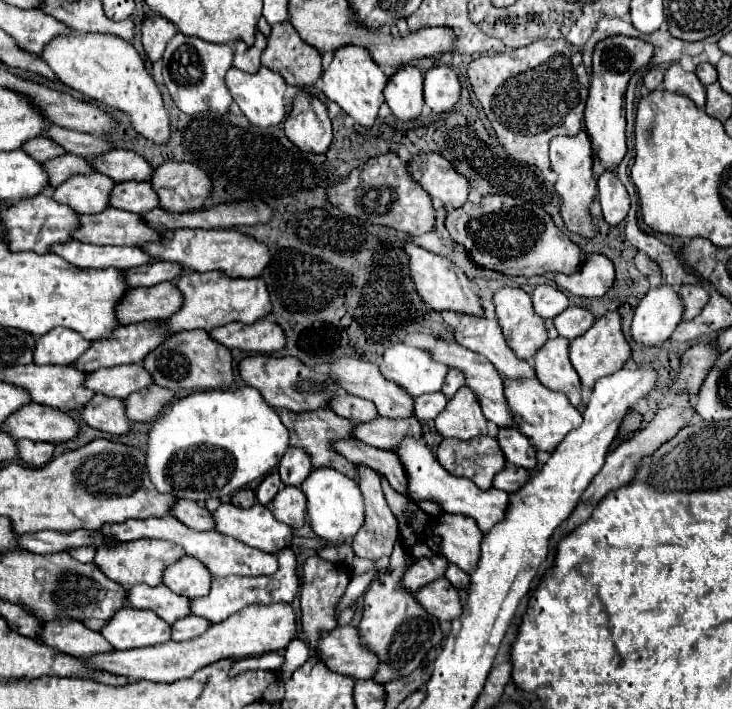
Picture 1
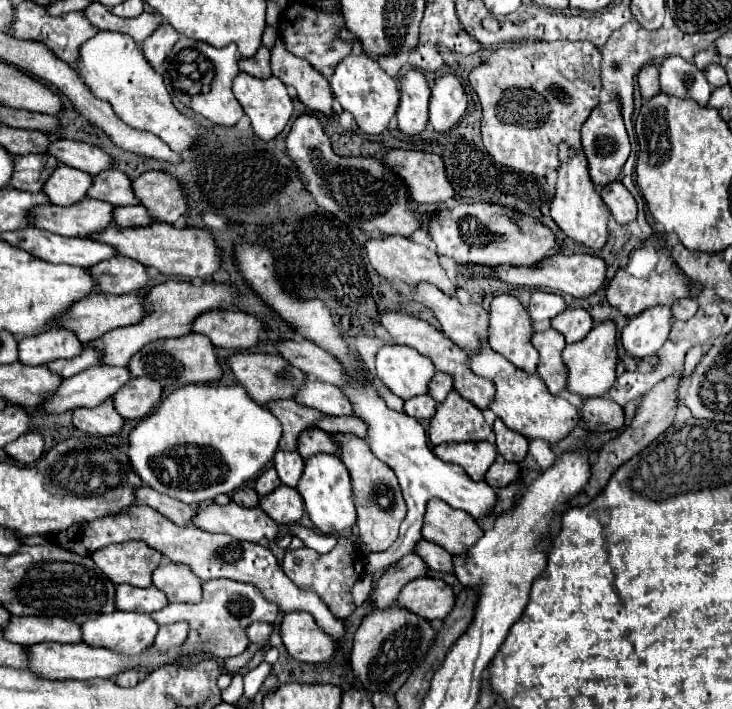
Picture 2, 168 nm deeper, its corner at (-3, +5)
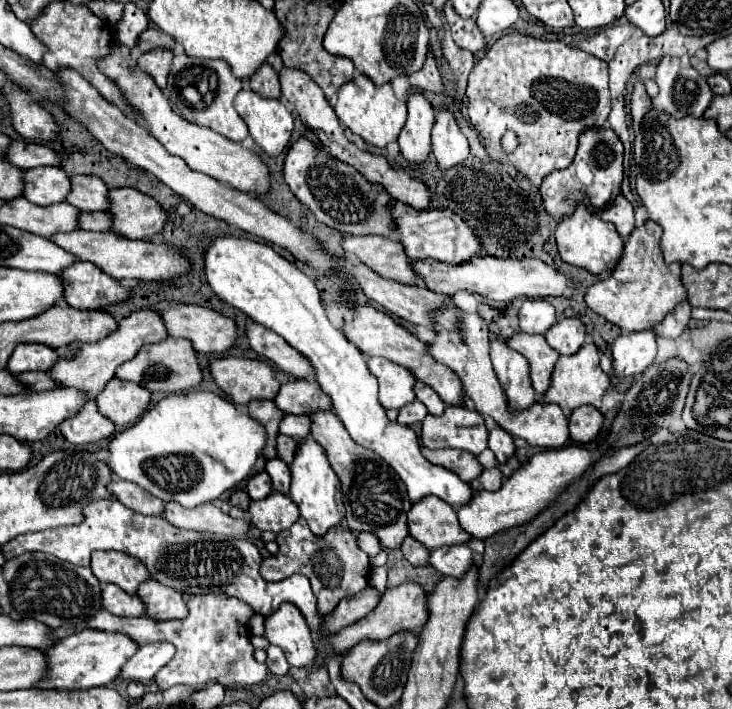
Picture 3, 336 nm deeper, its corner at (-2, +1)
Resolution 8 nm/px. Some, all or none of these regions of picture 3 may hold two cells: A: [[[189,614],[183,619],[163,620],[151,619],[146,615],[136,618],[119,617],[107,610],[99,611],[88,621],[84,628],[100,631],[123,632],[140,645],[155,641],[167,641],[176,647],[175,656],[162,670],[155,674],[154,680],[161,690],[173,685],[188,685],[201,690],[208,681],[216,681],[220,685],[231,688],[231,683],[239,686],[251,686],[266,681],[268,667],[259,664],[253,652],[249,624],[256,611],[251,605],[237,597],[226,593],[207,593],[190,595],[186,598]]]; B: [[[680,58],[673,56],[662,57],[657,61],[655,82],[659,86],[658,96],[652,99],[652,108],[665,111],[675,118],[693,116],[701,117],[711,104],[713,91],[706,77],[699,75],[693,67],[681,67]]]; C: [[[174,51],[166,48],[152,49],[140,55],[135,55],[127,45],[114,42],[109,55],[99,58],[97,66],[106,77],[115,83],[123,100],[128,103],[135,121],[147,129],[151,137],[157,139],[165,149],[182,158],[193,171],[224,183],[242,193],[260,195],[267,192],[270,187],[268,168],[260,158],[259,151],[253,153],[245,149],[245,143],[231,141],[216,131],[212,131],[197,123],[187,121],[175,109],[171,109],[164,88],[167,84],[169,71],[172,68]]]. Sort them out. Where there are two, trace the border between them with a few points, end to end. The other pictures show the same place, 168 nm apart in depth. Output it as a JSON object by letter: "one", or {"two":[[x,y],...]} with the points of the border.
{"A":"one","B":"one","C":{"two":[[137,55],[136,62],[163,90]]}}

